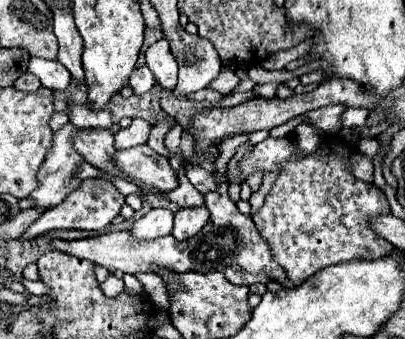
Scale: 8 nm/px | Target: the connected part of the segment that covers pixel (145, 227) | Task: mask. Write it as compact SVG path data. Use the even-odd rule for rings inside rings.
M152 208L148 214L144 214L140 220L132 226L132 236L138 240L152 240L158 236L168 236L172 232L174 214L166 208Z

